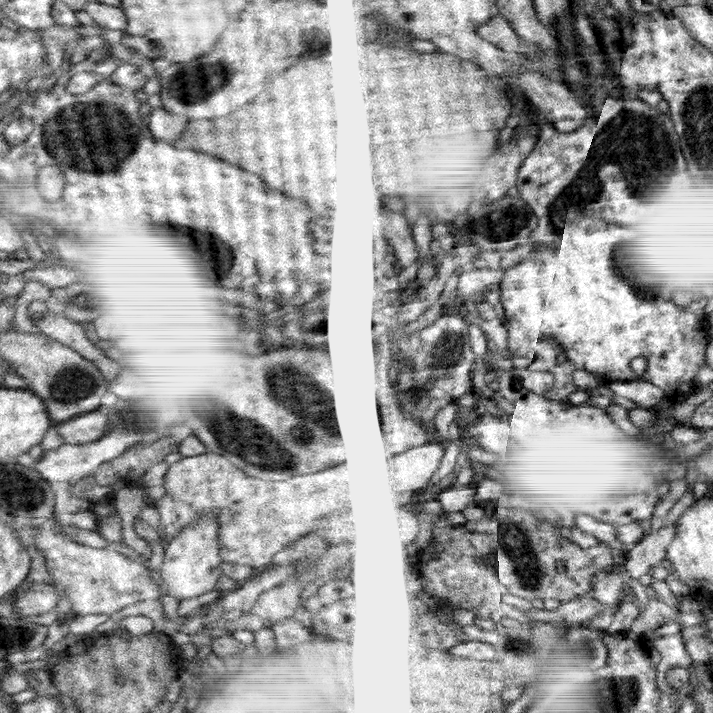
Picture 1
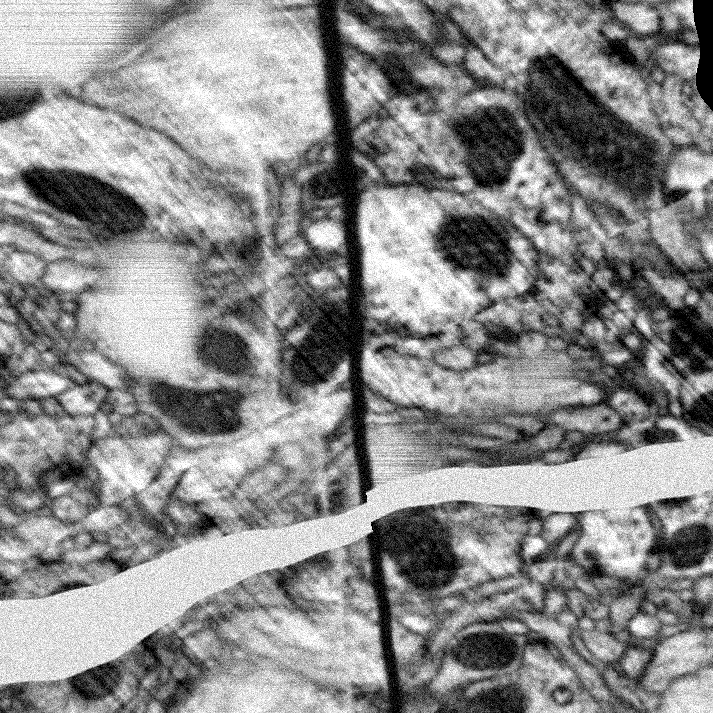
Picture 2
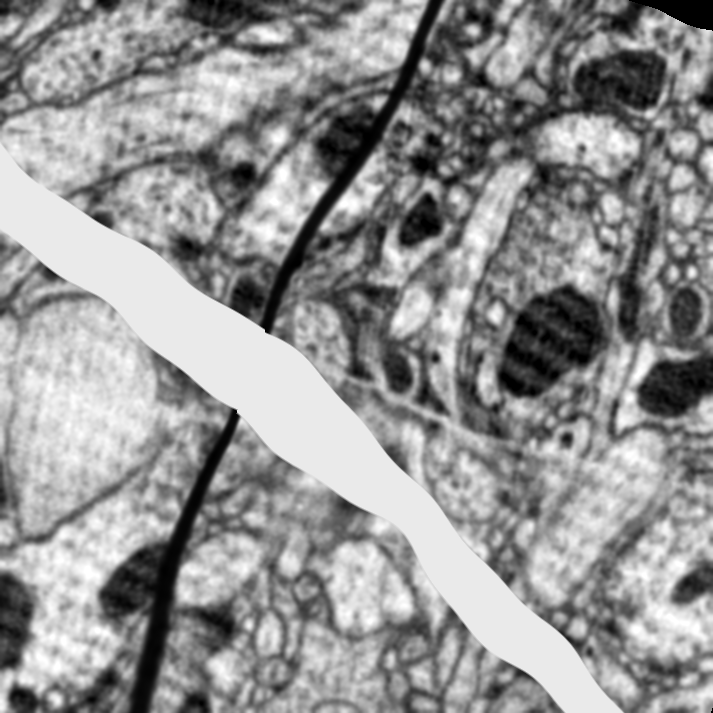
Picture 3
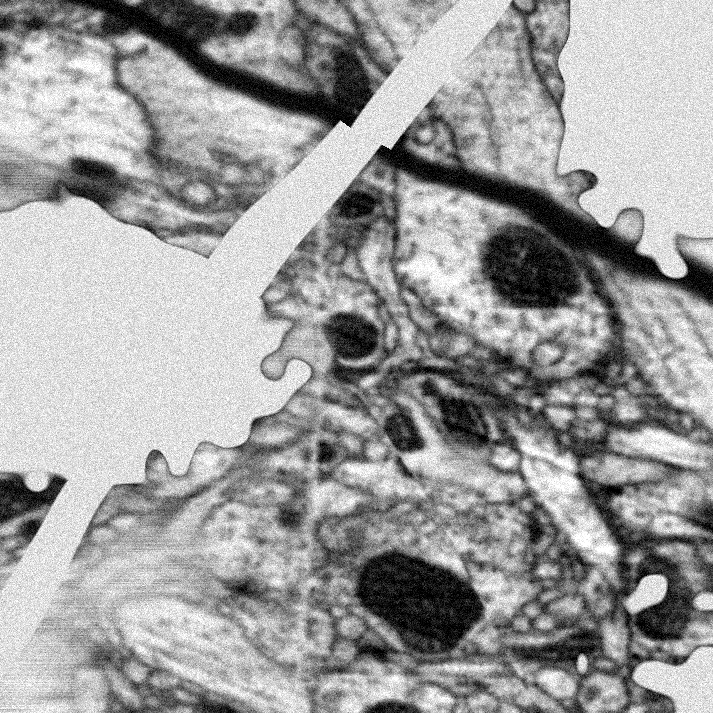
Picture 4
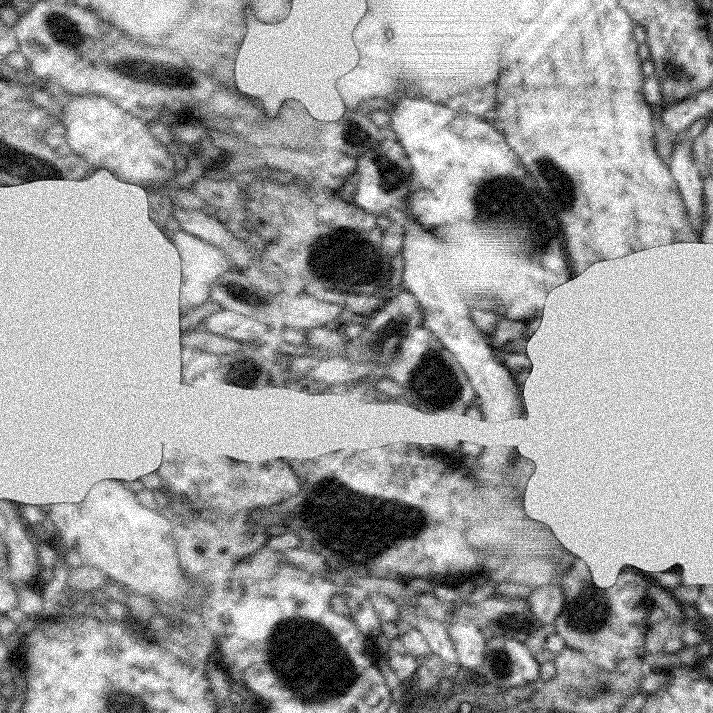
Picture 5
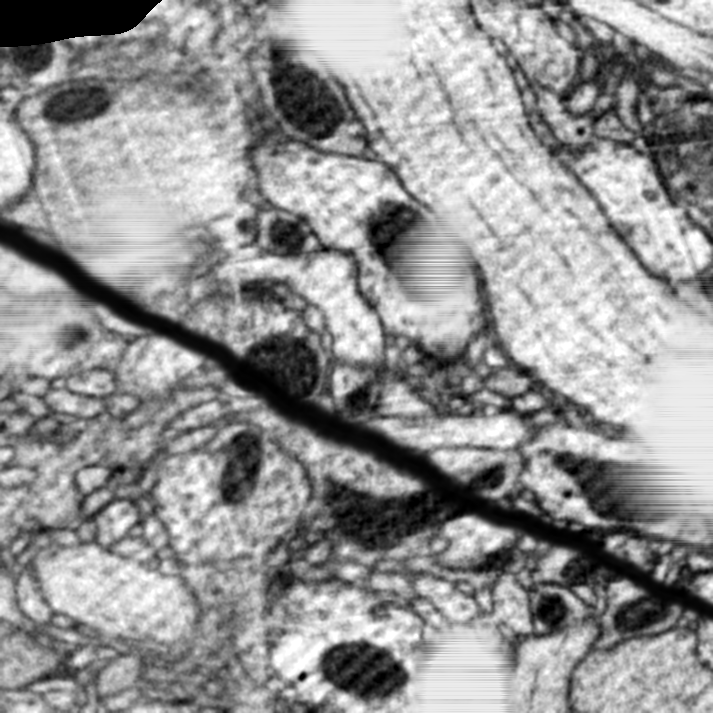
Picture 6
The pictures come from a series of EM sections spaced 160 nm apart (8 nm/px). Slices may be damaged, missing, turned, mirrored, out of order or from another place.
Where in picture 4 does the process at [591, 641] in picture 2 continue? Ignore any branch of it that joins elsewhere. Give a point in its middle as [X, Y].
[561, 684]

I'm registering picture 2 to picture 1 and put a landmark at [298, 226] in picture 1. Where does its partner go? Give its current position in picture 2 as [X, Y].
[218, 181]

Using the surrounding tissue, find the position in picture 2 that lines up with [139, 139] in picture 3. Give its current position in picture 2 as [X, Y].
[393, 45]

